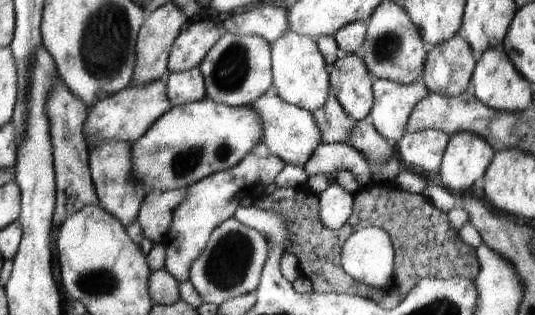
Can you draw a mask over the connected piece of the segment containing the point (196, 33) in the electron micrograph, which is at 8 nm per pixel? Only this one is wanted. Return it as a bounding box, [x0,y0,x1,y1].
[167,21,221,73]

